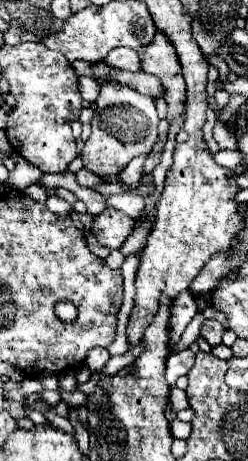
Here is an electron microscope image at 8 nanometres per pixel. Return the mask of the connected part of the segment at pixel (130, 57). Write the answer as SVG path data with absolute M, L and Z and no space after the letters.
M116 48L112 50L104 62L108 62L110 66L118 68L118 70L128 70L128 72L138 72L140 70L140 58L136 50L128 50L128 48Z

